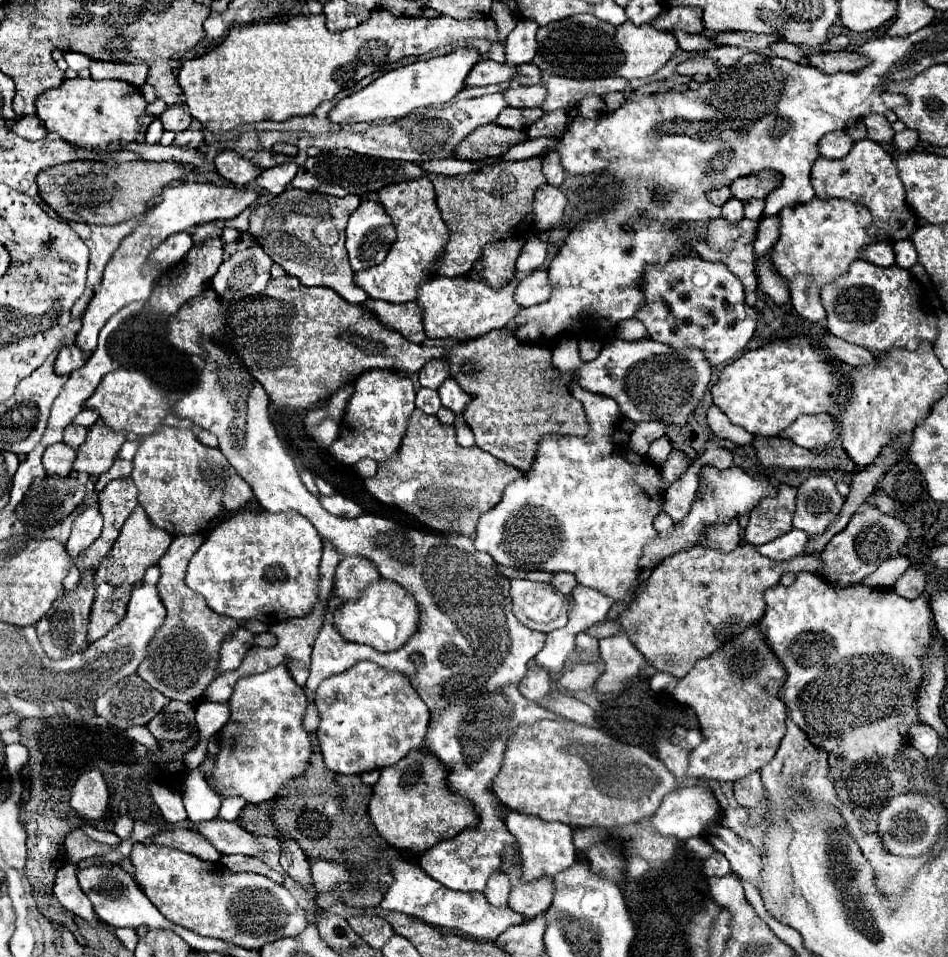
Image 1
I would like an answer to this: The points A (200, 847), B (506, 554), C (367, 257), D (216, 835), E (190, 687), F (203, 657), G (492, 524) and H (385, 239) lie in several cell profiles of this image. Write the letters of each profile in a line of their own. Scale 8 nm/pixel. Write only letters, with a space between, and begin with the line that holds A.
A
B G
C H
D
E F

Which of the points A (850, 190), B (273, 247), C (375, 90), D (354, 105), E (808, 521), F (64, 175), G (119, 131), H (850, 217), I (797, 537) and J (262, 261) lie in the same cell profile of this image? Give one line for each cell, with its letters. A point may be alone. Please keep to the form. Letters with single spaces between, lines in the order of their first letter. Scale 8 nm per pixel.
A
B
C D
E
F
G
H
I
J

